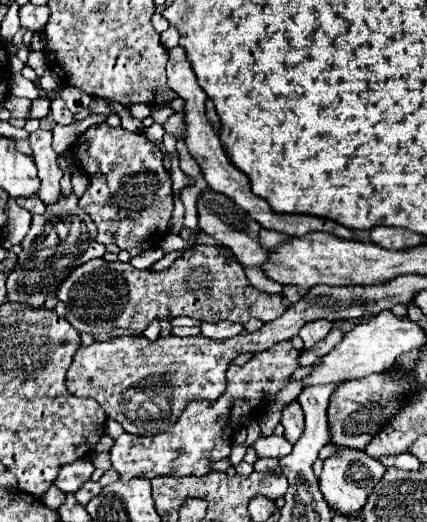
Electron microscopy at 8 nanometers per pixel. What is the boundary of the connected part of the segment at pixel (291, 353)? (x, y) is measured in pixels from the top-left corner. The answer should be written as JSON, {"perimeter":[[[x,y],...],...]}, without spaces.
{"perimeter":[[[290,341],[278,343],[276,347],[256,353],[246,365],[230,363],[226,371],[226,391],[214,401],[190,401],[176,425],[154,437],[136,437],[122,433],[110,451],[112,467],[120,473],[122,481],[132,477],[154,479],[158,475],[204,475],[210,471],[208,463],[226,459],[232,449],[234,431],[242,427],[248,415],[266,409],[274,397],[292,381],[292,373],[300,369],[300,351],[292,347]]]}

